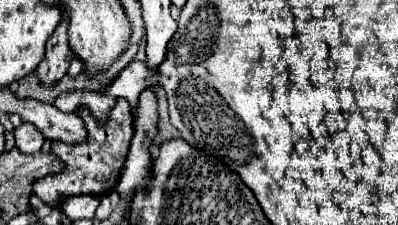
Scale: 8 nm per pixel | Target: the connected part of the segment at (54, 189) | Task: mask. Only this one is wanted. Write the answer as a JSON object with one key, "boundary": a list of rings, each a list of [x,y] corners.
{"boundary":[[[124,99],[116,101],[108,123],[94,121],[86,107],[80,107],[80,115],[84,117],[86,127],[88,127],[88,139],[78,145],[54,141],[52,151],[64,163],[68,163],[68,169],[64,169],[64,173],[58,173],[56,177],[44,177],[44,179],[36,181],[36,185],[32,187],[32,193],[50,207],[58,207],[58,201],[66,199],[66,197],[74,197],[74,195],[98,195],[100,197],[106,191],[110,191],[116,185],[116,181],[120,179],[120,171],[122,171],[122,165],[128,155],[130,139],[134,135],[134,127],[132,127],[134,119],[130,117],[132,113],[128,109],[128,101],[124,101]]]}

